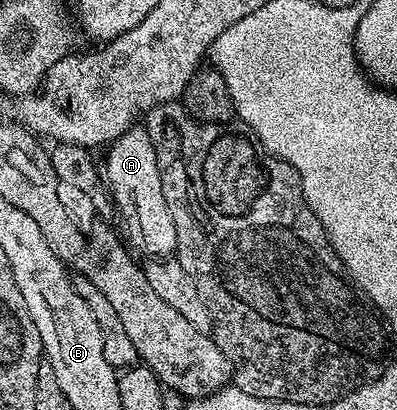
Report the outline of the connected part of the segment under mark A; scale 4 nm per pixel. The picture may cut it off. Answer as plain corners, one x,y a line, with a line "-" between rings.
132,125
130,130
124,132
120,138
106,147
107,172
105,168
105,185
110,191
111,201
118,217
123,217
127,225
127,234
131,237
130,245
143,254
151,254
152,259
163,260
175,254
177,244
177,228
173,224
173,216
169,212
169,204
165,204
165,192
161,192
161,172
157,168
157,152
153,148
153,140
149,132
142,125

